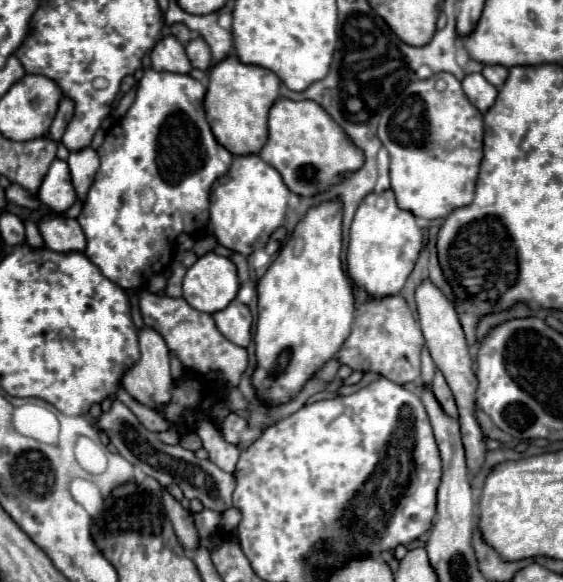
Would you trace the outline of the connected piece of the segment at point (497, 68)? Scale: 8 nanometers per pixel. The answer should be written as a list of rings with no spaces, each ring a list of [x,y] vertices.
[[[491,65],[491,67],[485,67],[485,69],[483,69],[483,77],[485,77],[493,87],[497,87],[497,89],[505,83],[507,75],[509,75],[509,69],[503,67],[503,65]]]

